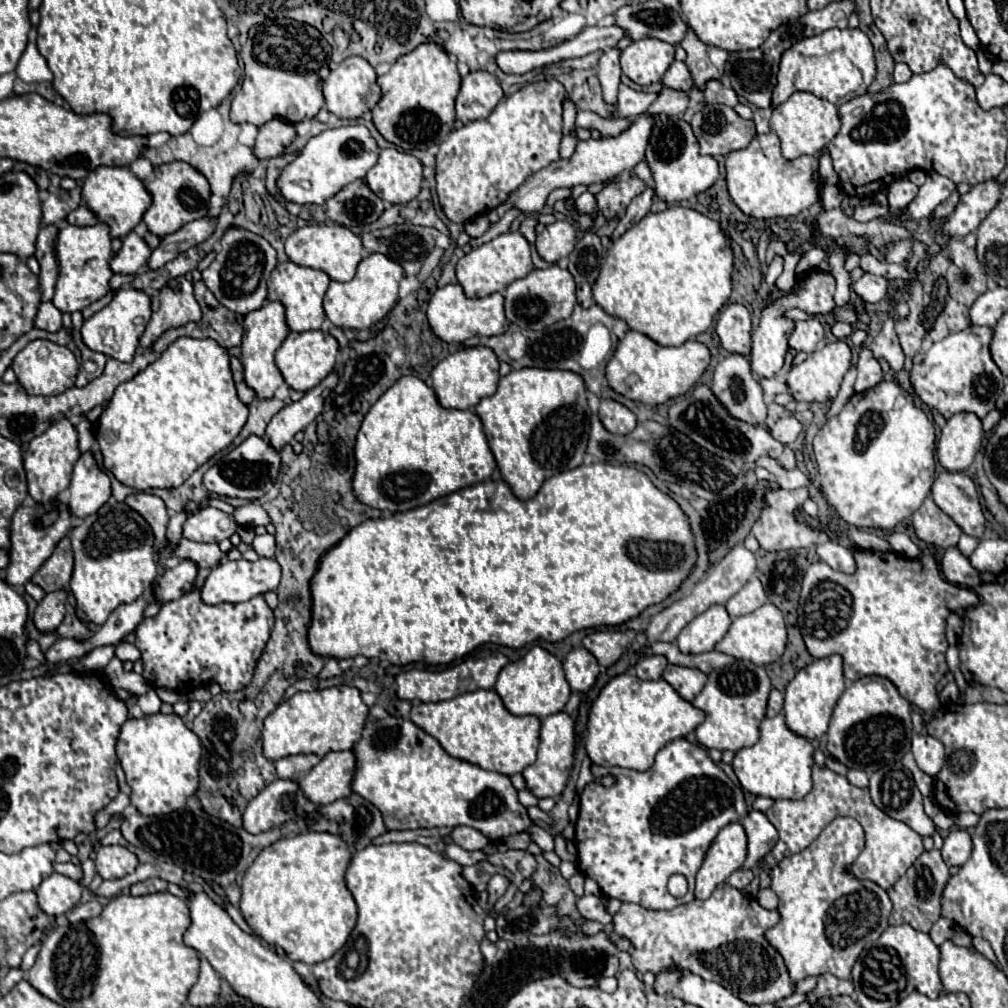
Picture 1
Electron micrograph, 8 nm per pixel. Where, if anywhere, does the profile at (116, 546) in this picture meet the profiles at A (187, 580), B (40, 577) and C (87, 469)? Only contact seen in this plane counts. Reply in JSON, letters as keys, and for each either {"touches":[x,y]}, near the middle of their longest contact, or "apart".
{"A":{"touches":[154,582]},"B":{"touches":[73,560]},"C":{"touches":[97,510]}}

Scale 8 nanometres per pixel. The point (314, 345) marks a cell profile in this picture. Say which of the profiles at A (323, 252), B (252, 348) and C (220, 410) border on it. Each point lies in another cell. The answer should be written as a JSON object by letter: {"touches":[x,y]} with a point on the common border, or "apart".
{"A":"apart","B":{"touches":[274,355]},"C":"apart"}

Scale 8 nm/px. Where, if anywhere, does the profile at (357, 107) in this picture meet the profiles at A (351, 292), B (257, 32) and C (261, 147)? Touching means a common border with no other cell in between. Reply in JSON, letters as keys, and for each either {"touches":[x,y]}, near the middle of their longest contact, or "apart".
{"A":"apart","B":{"touches":[321,88]},"C":"apart"}

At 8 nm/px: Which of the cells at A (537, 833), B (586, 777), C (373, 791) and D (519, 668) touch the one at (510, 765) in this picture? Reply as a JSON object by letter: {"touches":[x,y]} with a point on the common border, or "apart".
{"A":"apart","B":"apart","C":{"touches":[453,756]},"D":{"touches":[511,712]}}

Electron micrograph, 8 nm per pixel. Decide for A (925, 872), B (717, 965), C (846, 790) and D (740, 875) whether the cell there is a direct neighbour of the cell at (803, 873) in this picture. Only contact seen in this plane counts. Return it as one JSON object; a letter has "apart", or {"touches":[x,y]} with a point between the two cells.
{"A":{"touches":[891,906]},"B":{"touches":[776,949]},"C":{"touches":[854,859]},"D":"apart"}

